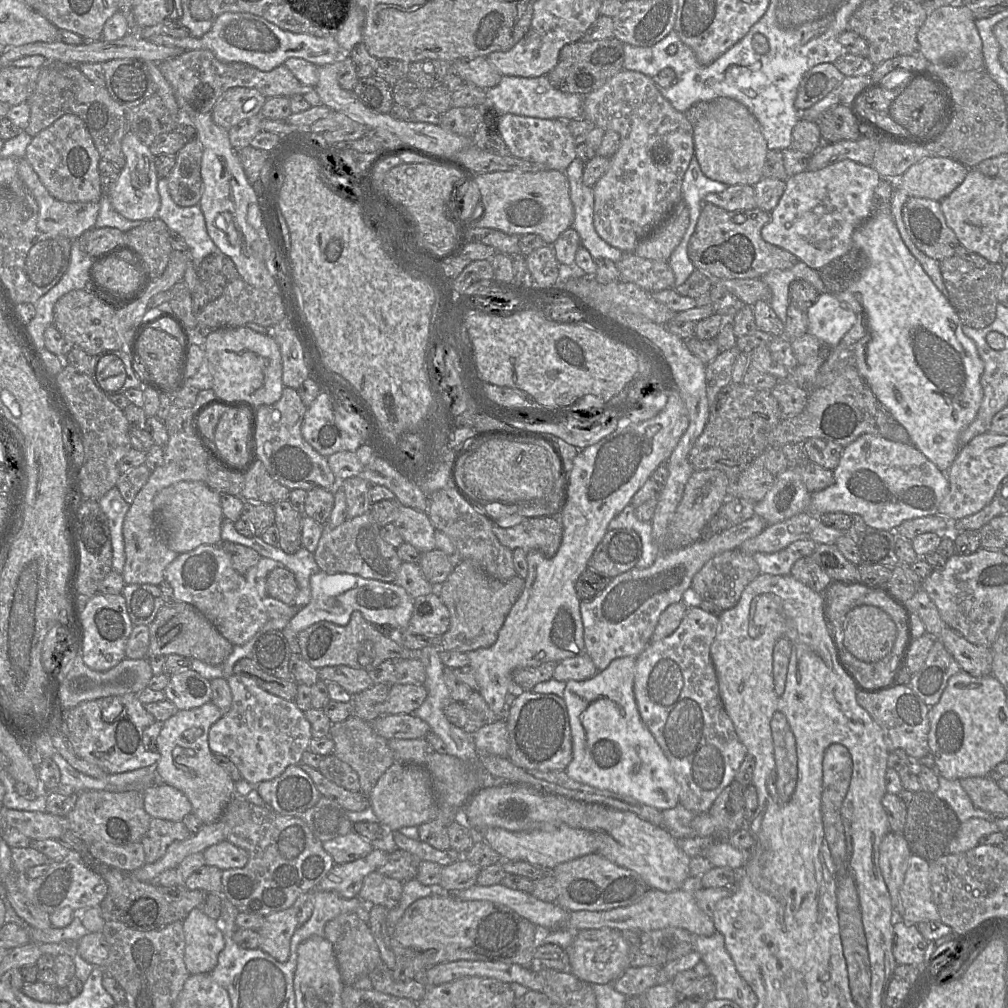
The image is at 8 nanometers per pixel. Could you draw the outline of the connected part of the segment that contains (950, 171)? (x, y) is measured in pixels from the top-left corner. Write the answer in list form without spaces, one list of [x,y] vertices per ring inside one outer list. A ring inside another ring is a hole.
[[[931,156],[913,164],[894,182],[909,197],[942,201],[965,179],[969,168],[950,158]]]

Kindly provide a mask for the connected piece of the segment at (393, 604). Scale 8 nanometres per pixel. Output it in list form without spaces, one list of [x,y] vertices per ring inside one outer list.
[[[319,571],[311,577],[310,586],[310,602],[297,611],[288,624],[295,635],[320,621],[345,626],[349,623],[354,611],[359,611],[367,621],[377,627],[388,627],[395,631],[404,631],[412,616],[415,600],[396,583],[387,583],[348,573],[329,574]]]

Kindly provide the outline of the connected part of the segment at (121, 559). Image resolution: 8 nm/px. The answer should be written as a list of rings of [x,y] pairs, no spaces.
[[[116,486],[110,489],[98,502],[108,519],[112,546],[112,570],[122,574],[126,559],[123,521],[130,504],[123,499]]]

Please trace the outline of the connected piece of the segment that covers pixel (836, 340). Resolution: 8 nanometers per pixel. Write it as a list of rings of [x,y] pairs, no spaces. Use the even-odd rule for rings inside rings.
[[[828,291],[819,294],[806,315],[807,333],[815,336],[825,348],[836,347],[856,322],[856,314]]]

